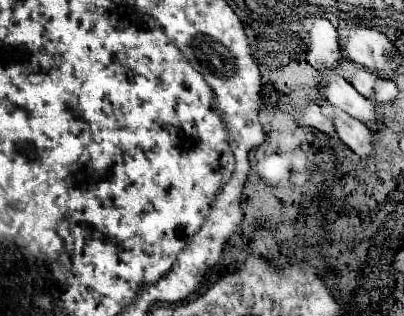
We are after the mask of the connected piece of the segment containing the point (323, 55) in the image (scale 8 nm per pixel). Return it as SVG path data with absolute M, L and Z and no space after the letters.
M310 16L310 30L308 30L308 62L318 68L334 68L340 56L340 40L336 28L320 16Z

